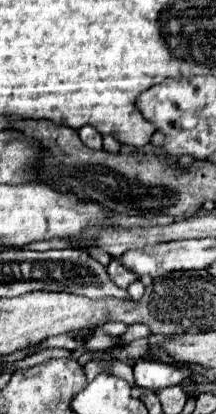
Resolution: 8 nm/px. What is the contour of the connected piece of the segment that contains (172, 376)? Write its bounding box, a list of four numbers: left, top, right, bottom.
[133,360,195,392]

